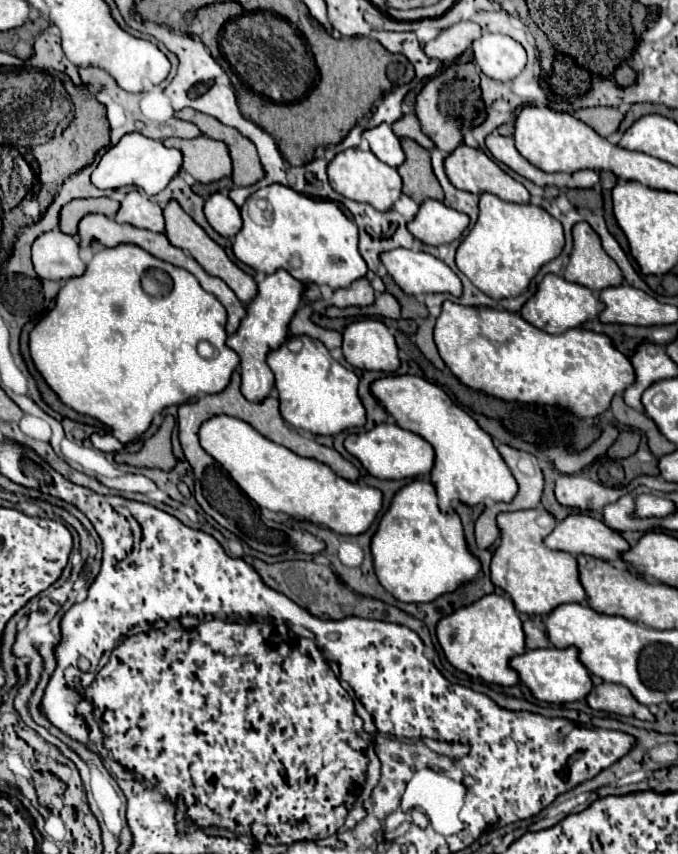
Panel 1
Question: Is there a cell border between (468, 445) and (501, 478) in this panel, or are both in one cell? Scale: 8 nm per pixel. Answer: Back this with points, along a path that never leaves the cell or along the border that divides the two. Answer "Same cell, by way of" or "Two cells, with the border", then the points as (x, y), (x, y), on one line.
Same cell, by way of (482, 467)

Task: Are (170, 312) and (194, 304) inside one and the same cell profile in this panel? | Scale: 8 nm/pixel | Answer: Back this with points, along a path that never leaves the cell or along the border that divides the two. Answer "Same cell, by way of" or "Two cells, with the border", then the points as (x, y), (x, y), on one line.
Same cell, by way of (182, 308)

